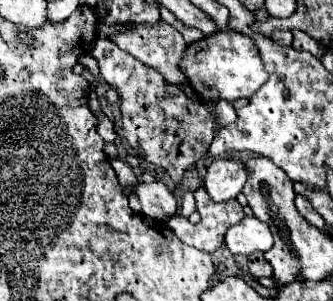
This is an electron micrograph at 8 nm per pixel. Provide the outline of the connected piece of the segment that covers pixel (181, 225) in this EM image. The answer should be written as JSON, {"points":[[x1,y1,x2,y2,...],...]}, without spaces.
{"points":[[205,188,195,190,195,204,201,216,197,224,190,223,187,218,174,216,167,221,167,226,187,246,195,246,205,252,215,252,225,244,225,232,245,216,243,206,237,200,221,204,211,202]]}

